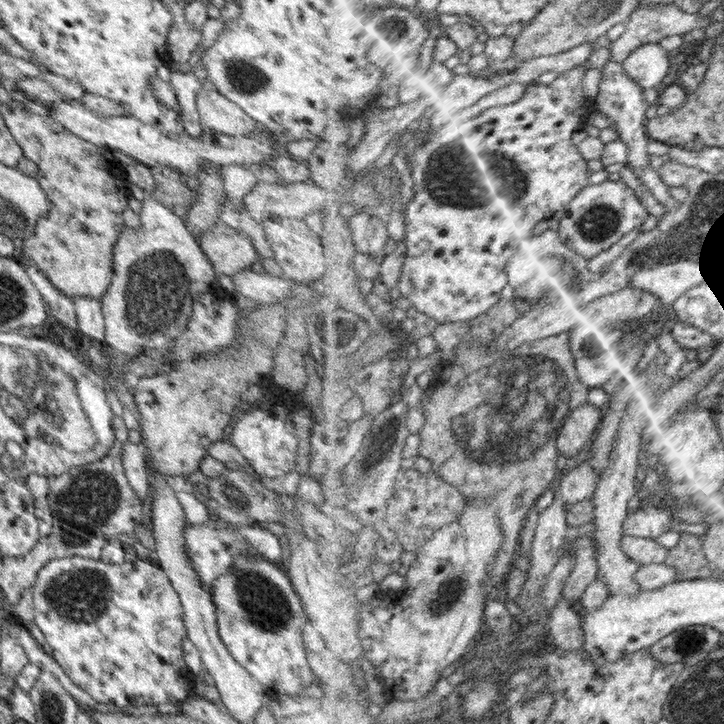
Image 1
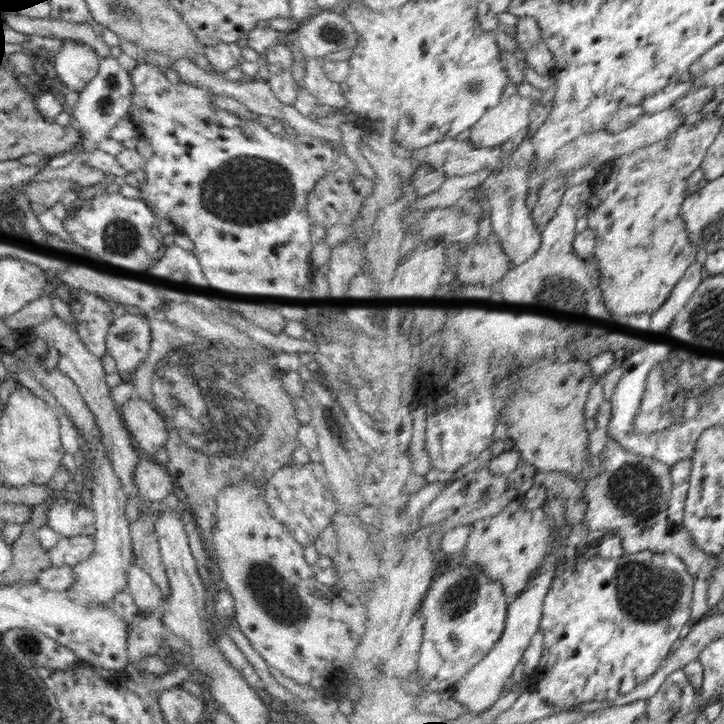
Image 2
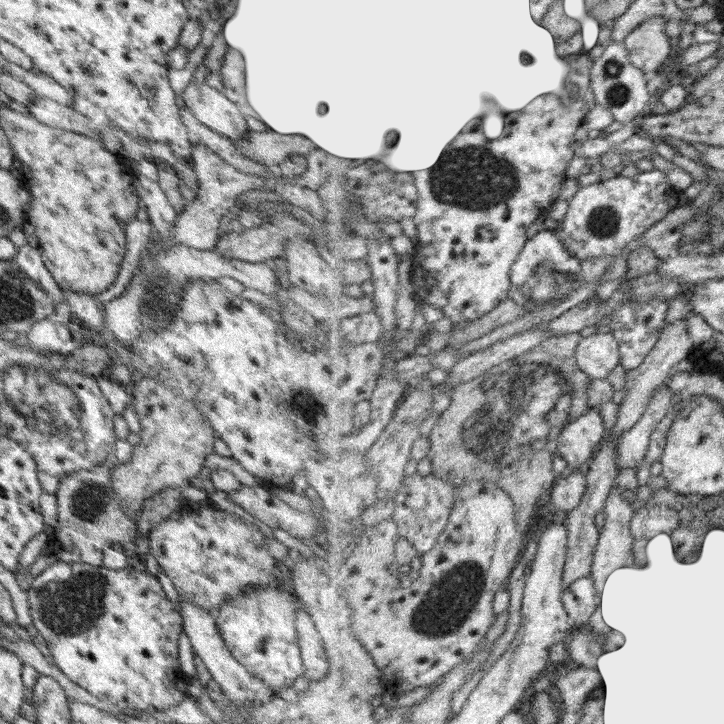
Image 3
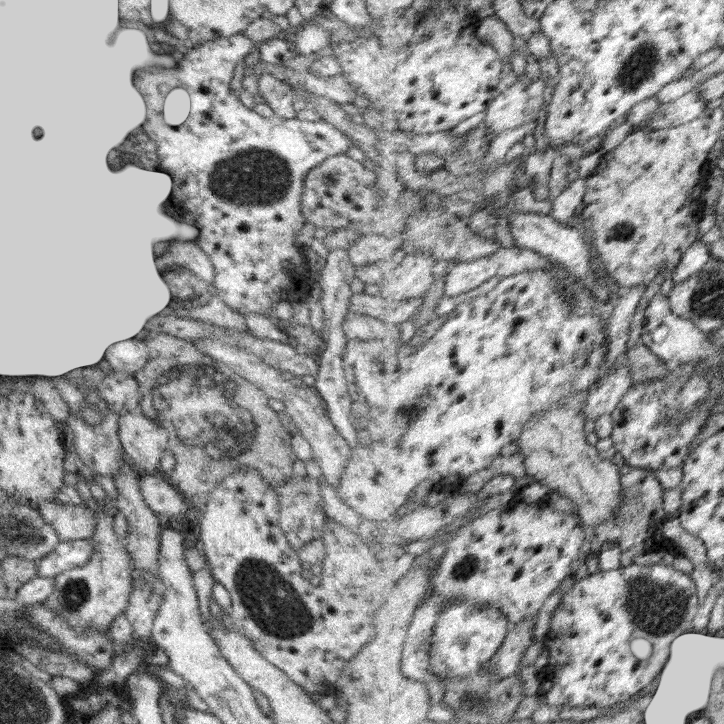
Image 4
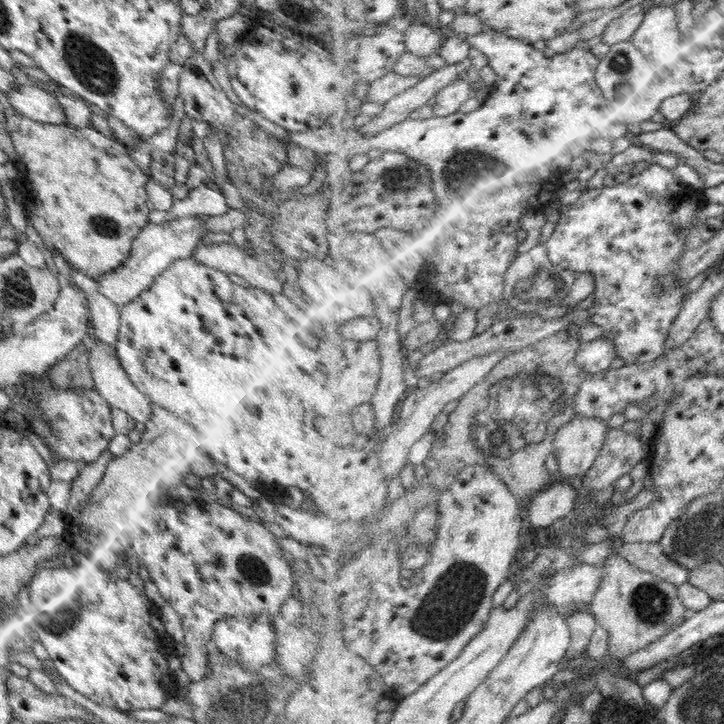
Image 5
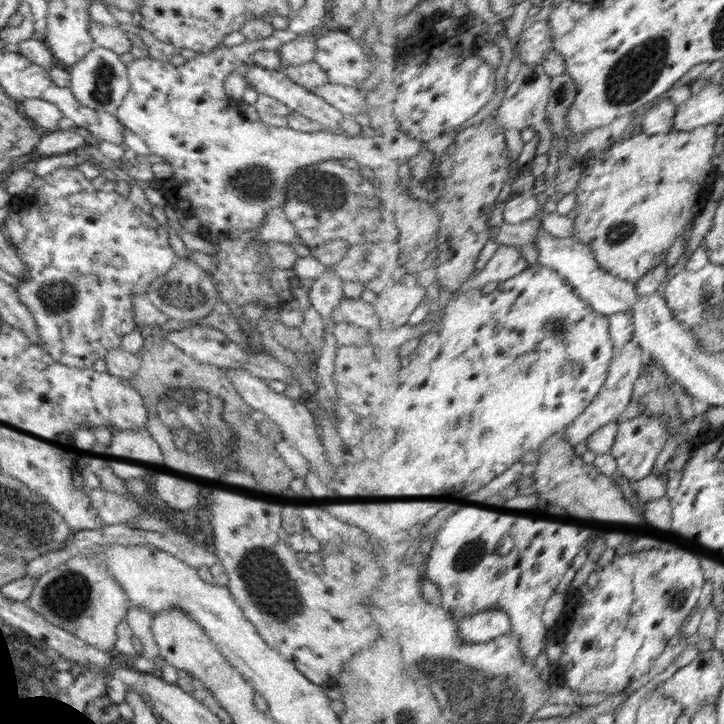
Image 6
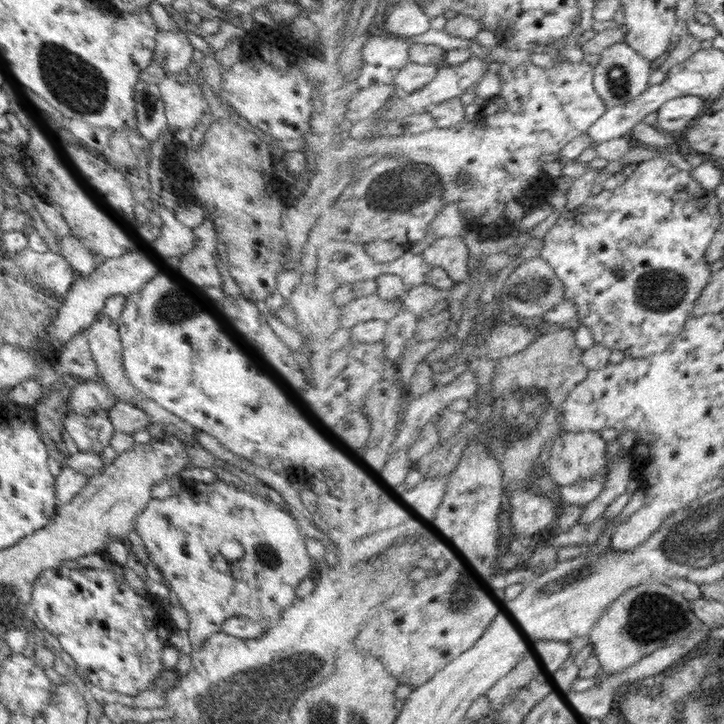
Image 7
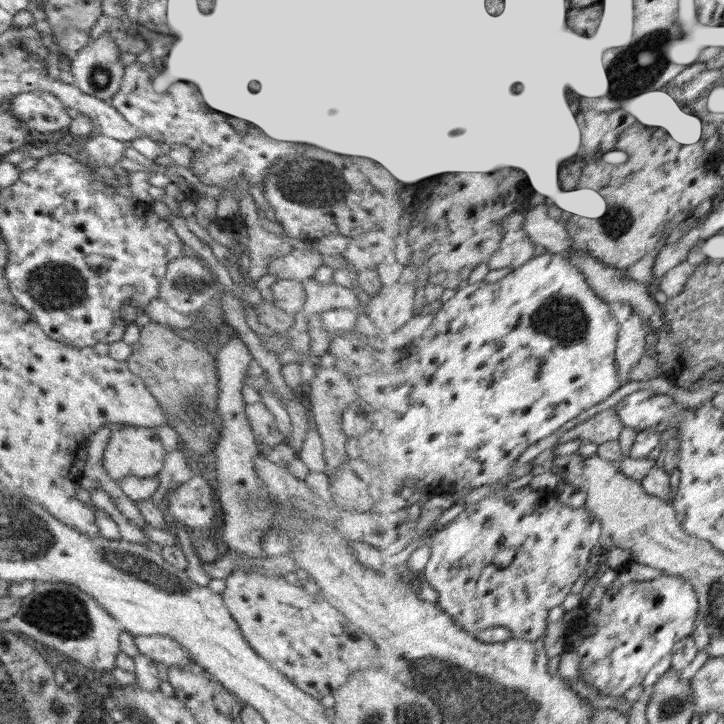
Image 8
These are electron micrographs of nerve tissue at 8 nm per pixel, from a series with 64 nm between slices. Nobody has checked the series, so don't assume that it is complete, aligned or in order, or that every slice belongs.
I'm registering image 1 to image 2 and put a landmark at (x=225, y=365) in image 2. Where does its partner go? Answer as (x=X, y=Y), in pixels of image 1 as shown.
(x=497, y=376)

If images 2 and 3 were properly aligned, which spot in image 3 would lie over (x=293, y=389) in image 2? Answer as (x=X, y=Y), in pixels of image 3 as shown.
(x=432, y=404)

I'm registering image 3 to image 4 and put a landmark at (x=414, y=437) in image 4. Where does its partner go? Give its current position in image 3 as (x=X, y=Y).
(x=309, y=437)

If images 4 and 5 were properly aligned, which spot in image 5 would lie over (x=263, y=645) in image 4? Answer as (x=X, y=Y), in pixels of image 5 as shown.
(x=457, y=648)

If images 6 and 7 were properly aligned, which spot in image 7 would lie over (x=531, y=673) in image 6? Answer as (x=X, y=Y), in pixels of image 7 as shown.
(x=202, y=675)

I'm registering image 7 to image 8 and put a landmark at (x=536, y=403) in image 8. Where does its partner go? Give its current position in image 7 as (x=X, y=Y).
(x=200, y=391)

